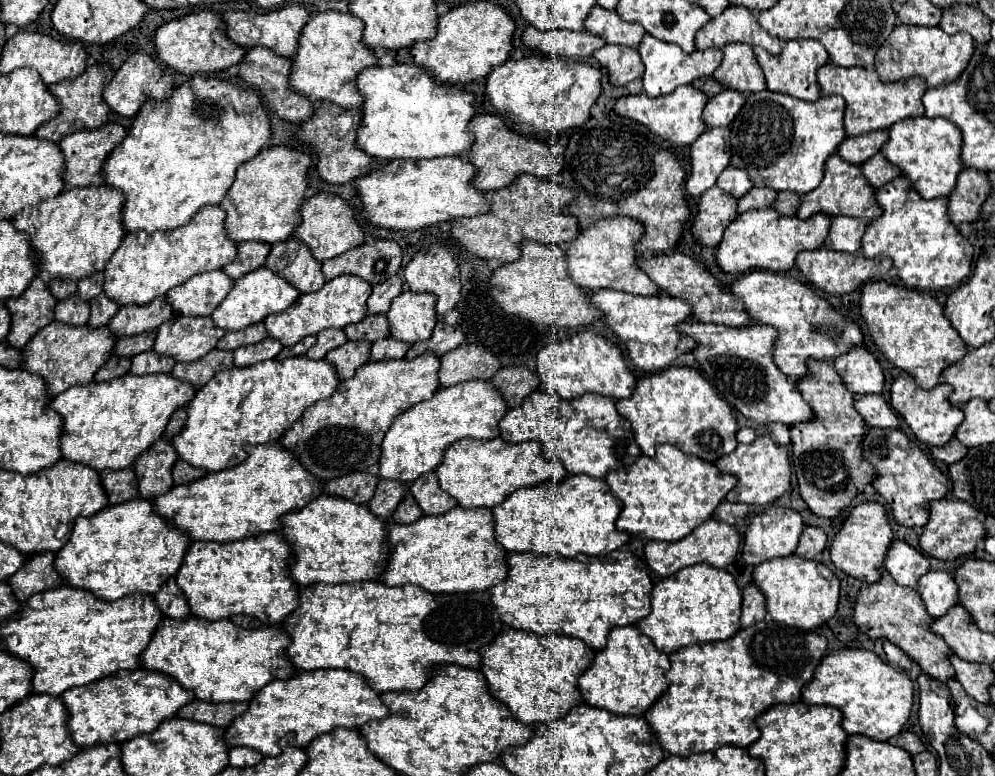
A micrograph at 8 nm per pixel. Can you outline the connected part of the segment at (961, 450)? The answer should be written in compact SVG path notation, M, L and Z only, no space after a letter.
M952 438L946 446L930 446L930 454L932 454L932 458L936 460L936 462L944 462L944 464L954 464L954 462L958 462L958 460L962 460L964 458L964 454L966 454L966 446L964 444L960 444L956 438Z

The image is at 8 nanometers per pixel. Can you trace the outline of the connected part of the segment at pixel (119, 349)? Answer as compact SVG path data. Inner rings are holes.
M142 332L138 336L120 338L120 340L116 340L116 346L114 346L112 354L130 358L130 356L136 356L140 352L148 352L152 348L152 344L154 344L154 338L156 338L154 332Z

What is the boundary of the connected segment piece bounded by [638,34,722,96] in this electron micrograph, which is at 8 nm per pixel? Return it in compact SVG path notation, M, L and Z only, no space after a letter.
M644 34L640 46L638 46L640 58L644 62L644 74L642 74L642 82L644 82L644 92L648 96L660 96L660 94L670 94L672 90L676 90L682 84L690 84L696 78L702 76L710 76L722 62L722 50L710 48L704 52L692 52L692 54L684 54L682 48L678 48L676 44L668 44L662 42L650 34Z

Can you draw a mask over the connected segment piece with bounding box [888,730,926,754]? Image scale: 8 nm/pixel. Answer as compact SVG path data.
M902 730L898 736L892 736L892 738L888 740L888 744L900 746L900 748L904 748L904 750L910 752L910 754L918 754L918 752L922 752L922 750L926 748L926 746L920 742L920 738L918 738L916 734L906 732L906 730Z

